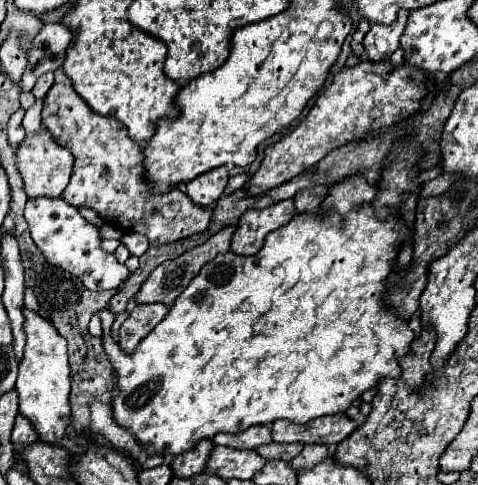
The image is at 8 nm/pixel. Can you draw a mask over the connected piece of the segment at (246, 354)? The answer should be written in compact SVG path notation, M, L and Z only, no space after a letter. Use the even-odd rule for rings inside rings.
M362 204L360 208L350 210L350 214L346 214L346 222L342 216L332 214L332 216L316 216L316 214L298 214L290 220L290 224L270 232L270 236L266 236L266 242L262 246L262 250L256 256L238 256L234 252L226 252L226 254L218 254L212 262L208 262L206 266L202 266L202 270L194 276L194 280L188 284L188 288L176 298L174 306L170 308L170 312L166 314L166 318L138 344L134 354L124 354L120 350L120 346L112 340L111 330L108 325L112 325L115 319L114 314L108 309L99 312L102 330L104 328L103 347L116 370L118 376L118 388L120 388L120 396L114 398L112 406L114 406L114 420L120 426L126 426L128 430L132 430L132 434L138 438L140 444L144 446L152 446L156 450L156 454L162 456L174 456L174 454L182 454L186 450L190 450L198 440L202 438L212 438L220 432L228 432L228 434L238 434L244 432L250 426L256 424L270 424L272 420L284 418L296 424L306 424L318 416L326 416L326 414L340 414L346 412L346 408L368 388L376 386L378 380L382 380L384 376L400 376L400 366L398 366L398 358L404 356L410 348L410 342L414 340L414 332L408 326L408 320L398 316L396 308L388 306L384 300L384 290L386 290L386 282L388 276L394 272L396 266L396 258L400 252L400 246L410 238L410 226L402 220L400 210L394 212L392 220L378 220L374 206L372 204ZM370 254L374 254L374 258L378 258L378 254L384 254L384 264L380 260L370 260Z

